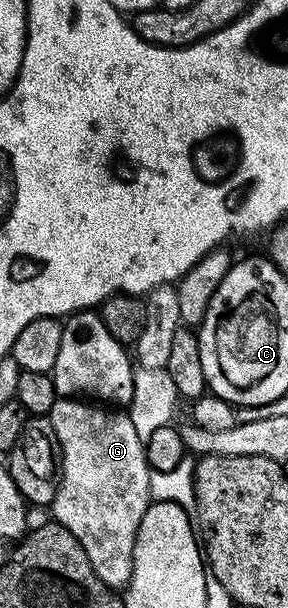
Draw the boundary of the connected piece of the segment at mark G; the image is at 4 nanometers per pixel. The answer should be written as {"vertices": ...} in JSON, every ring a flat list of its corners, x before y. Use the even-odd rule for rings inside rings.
{"vertices":[[59,397,48,418,60,452,60,478,52,504,53,522,68,529,68,533,80,541,84,553,88,553,88,561,92,561,92,569,96,569,96,577,100,577,104,585,122,589,132,577,136,533,152,500,149,491,151,470,146,460,145,442,140,433,136,433,129,414,122,412,121,415,118,411,121,410,107,409,78,397]]}

